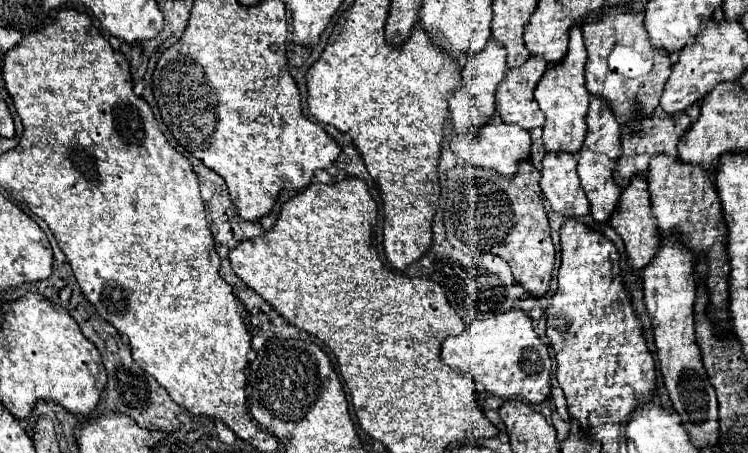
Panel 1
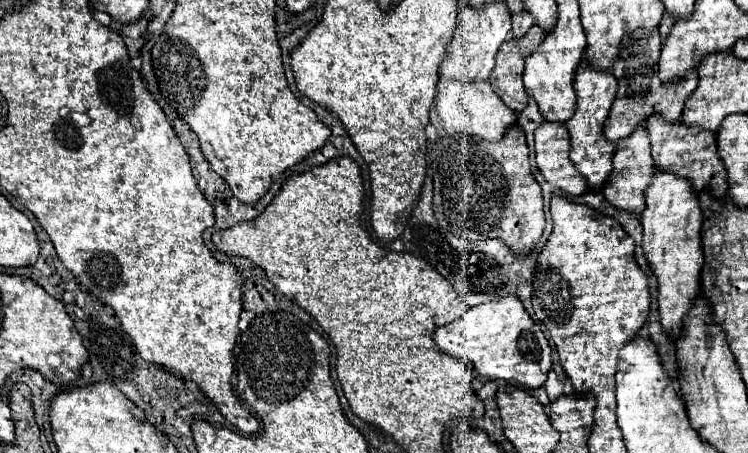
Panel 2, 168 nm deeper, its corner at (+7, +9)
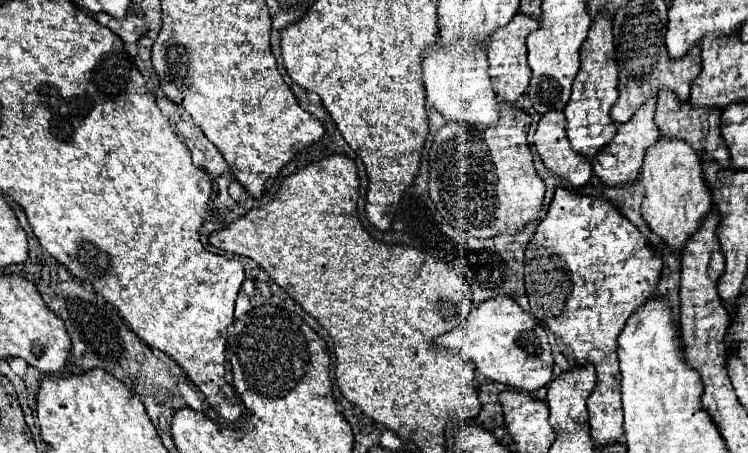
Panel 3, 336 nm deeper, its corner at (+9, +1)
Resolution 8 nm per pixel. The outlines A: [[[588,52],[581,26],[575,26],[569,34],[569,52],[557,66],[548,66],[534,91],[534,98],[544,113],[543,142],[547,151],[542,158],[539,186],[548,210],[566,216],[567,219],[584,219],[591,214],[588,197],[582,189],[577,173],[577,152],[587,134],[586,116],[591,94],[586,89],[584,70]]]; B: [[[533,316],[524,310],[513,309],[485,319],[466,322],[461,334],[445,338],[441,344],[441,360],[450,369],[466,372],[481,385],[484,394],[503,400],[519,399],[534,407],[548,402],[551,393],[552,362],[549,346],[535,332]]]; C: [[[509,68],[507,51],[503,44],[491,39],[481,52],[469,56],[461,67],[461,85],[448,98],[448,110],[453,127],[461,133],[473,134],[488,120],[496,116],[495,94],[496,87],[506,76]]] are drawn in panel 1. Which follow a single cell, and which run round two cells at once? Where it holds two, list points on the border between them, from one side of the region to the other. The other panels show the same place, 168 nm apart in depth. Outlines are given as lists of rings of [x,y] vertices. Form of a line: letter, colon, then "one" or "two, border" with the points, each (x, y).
A: two, border (547, 151), (566, 151), (569, 154), (576, 155)
B: one
C: one

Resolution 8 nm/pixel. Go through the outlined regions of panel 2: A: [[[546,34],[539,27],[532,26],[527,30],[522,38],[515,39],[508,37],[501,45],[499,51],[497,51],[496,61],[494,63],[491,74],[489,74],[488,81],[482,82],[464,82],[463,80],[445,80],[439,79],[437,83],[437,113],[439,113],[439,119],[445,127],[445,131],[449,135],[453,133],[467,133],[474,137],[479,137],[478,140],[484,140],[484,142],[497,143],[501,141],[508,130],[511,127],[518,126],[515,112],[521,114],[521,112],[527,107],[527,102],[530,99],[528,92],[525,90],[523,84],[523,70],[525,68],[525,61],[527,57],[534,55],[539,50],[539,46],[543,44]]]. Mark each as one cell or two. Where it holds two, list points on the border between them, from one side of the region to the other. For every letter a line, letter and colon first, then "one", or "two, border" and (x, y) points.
A: two, border (488, 81), (498, 98), (516, 111)

